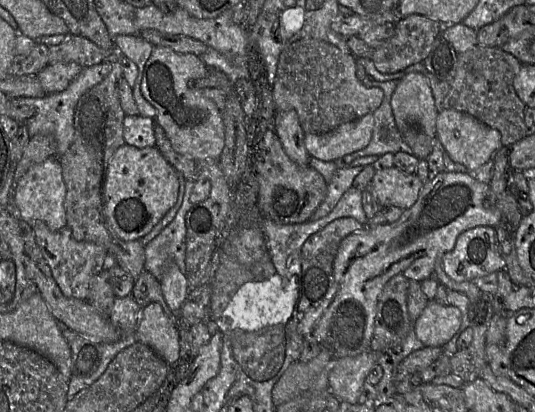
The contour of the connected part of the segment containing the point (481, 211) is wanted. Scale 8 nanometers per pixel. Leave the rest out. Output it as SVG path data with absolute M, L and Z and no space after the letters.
M444 170L422 186L416 202L405 209L400 218L392 223L365 227L345 237L338 249L333 264L334 284L328 298L315 309L300 316L298 331L307 340L315 340L333 358L357 356L370 350L377 311L378 297L384 285L395 275L402 274L410 264L423 256L441 258L453 250L457 237L462 232L476 226L496 227L501 213L495 206L488 205L489 184L473 178L469 172L449 172Z

